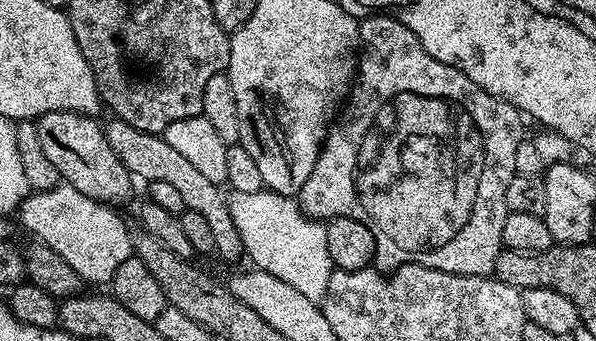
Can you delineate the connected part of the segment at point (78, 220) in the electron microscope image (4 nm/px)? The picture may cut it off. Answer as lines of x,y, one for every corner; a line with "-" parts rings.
65,183
54,189
31,192
18,209
18,216
33,238
52,247
81,275
83,282
102,285
109,284
116,268
132,253
132,235
117,213
111,206
100,204

